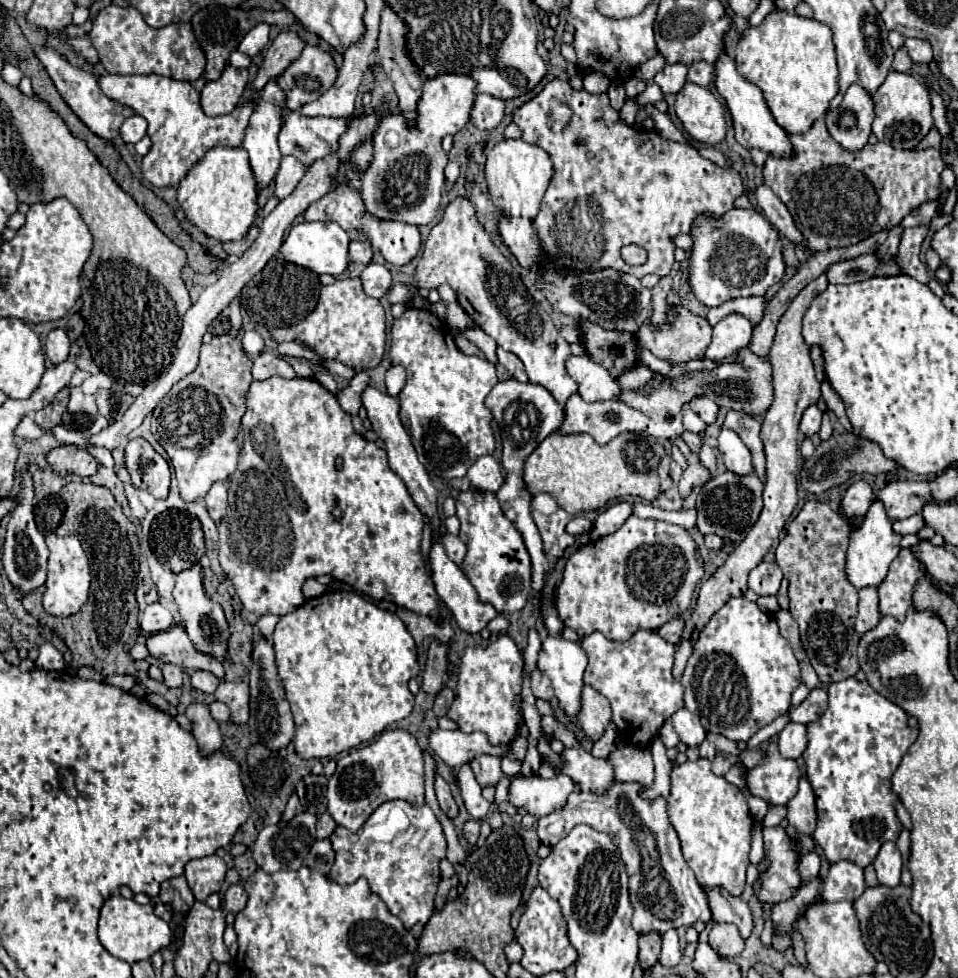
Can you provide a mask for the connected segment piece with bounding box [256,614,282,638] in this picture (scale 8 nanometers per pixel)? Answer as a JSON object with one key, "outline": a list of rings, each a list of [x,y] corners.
{"outline":[[[266,614],[266,616],[262,616],[260,620],[258,620],[258,632],[262,634],[262,636],[266,636],[266,638],[270,638],[272,636],[272,632],[274,632],[274,626],[276,626],[276,622],[280,620],[282,616],[278,616],[278,614]]]}

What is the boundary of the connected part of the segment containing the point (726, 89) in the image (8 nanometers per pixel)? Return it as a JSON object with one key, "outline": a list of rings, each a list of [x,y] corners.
{"outline":[[[722,52],[720,58],[716,60],[714,64],[714,70],[716,70],[716,78],[714,78],[714,84],[716,84],[716,90],[718,94],[724,98],[726,102],[726,108],[732,116],[732,124],[734,124],[734,132],[736,132],[736,140],[744,146],[744,148],[760,148],[768,154],[774,154],[774,156],[790,156],[792,152],[792,146],[788,142],[788,136],[786,132],[774,122],[764,98],[762,98],[762,92],[756,84],[748,82],[742,74],[738,74],[736,70],[736,64],[734,60]]]}

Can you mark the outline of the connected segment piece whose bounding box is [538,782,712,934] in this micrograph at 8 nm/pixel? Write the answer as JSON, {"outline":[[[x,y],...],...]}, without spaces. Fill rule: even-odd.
{"outline":[[[630,782],[630,784],[614,784],[610,786],[604,794],[592,794],[592,792],[582,792],[582,790],[574,790],[568,796],[568,802],[562,810],[556,810],[544,818],[538,820],[538,838],[542,844],[546,846],[554,846],[560,838],[564,838],[574,826],[578,824],[588,824],[594,830],[606,832],[612,836],[612,840],[616,842],[616,846],[622,852],[622,860],[626,864],[628,876],[630,876],[630,900],[632,900],[632,908],[634,908],[634,916],[632,916],[632,926],[638,934],[664,934],[670,928],[680,928],[684,926],[692,926],[696,920],[708,922],[712,918],[710,914],[710,906],[706,900],[704,890],[700,888],[698,880],[694,878],[692,868],[686,864],[682,850],[680,850],[680,840],[678,834],[674,830],[674,826],[668,820],[666,814],[666,798],[644,798],[642,792],[646,788],[640,786],[638,782]]]}

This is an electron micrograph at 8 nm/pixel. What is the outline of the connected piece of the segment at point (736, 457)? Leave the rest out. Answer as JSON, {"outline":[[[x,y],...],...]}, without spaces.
{"outline":[[[722,428],[720,436],[718,436],[718,452],[730,472],[734,472],[734,474],[752,472],[752,454],[734,430]]]}

